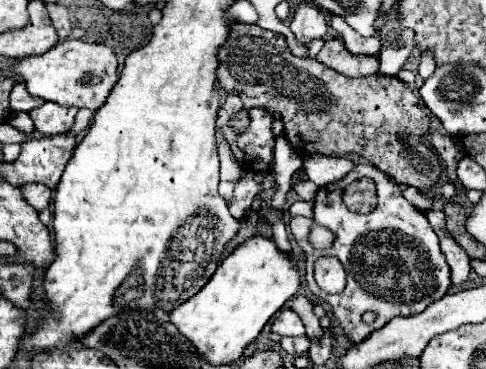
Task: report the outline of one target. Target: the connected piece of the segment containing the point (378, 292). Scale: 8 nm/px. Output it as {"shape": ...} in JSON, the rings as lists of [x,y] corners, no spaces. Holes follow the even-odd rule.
{"shape":[[[356,165],[344,179],[330,183],[328,187],[320,187],[314,199],[314,221],[328,227],[336,235],[332,247],[316,251],[308,243],[312,219],[292,217],[290,231],[306,253],[306,281],[310,291],[330,305],[330,311],[340,321],[344,333],[352,343],[362,343],[364,337],[384,327],[390,319],[398,315],[408,317],[422,313],[430,303],[442,299],[448,293],[450,267],[444,259],[444,253],[440,251],[436,233],[432,231],[426,215],[404,199],[402,187],[388,179],[388,175],[384,175],[380,169],[372,165]],[[362,177],[368,177],[376,183],[378,205],[368,215],[354,215],[344,205],[342,191],[346,189],[346,185]],[[322,255],[332,255],[344,265],[346,287],[342,293],[330,295],[316,285],[312,277],[312,265]],[[366,311],[374,311],[378,315],[372,325],[366,325],[362,321],[362,313]]]}

